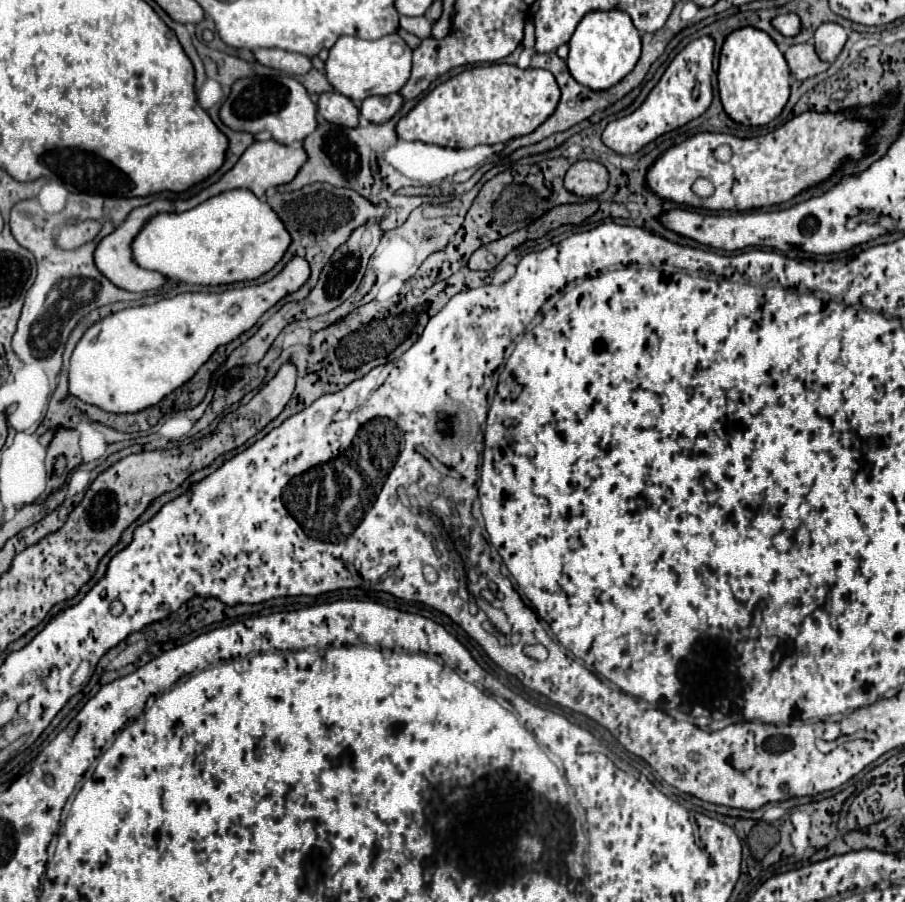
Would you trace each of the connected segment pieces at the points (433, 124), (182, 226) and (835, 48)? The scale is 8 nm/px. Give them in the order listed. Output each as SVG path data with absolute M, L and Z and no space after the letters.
M513 64L473 66L453 76L451 80L439 84L435 90L431 90L405 118L399 120L397 134L401 140L419 140L419 142L451 146L451 148L497 144L535 132L555 112L557 104L559 104L559 86L549 70L539 70L539 68L521 70Z
M227 190L181 214L157 214L133 240L133 258L139 266L155 270L167 279L199 286L219 286L243 280L257 280L269 272L291 246L291 234L265 200L255 198L251 190Z
M835 22L821 24L813 38L815 52L819 54L819 58L823 58L823 62L833 62L841 54L845 42L847 42L847 30Z

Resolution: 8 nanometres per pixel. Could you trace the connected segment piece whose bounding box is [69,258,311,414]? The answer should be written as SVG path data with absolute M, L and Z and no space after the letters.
M293 258L273 280L267 280L259 286L233 288L221 294L211 292L185 292L175 298L159 300L151 306L135 306L121 312L115 312L101 322L95 322L79 340L71 356L69 366L69 392L83 400L85 404L99 406L101 410L113 414L135 414L139 410L159 404L167 394L189 382L195 372L213 356L219 346L225 346L247 332L255 322L281 298L297 292L311 276L311 268L305 258Z

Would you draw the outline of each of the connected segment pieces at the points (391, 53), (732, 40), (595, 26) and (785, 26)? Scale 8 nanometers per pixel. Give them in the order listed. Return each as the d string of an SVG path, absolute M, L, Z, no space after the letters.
M389 34L379 40L341 36L337 44L329 50L329 60L325 62L325 76L337 92L351 98L355 104L363 102L363 98L369 96L387 96L399 92L411 76L411 48L407 48L405 40L399 34Z
M741 28L727 36L719 56L719 94L727 116L739 124L765 126L781 114L789 100L789 68L777 44L757 28Z
M621 10L607 12L589 12L577 26L575 34L569 40L569 56L567 66L571 76L591 88L591 90L607 90L623 80L639 60L641 54L641 34L633 26L629 14Z
M793 12L775 16L775 18L771 20L771 26L773 26L779 34L783 34L783 36L787 36L787 38L793 38L793 36L797 36L797 34L801 32L801 20L799 20Z

